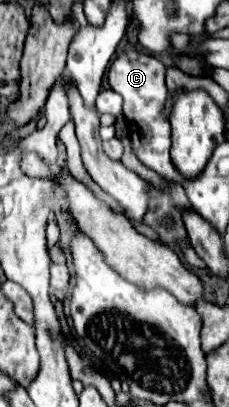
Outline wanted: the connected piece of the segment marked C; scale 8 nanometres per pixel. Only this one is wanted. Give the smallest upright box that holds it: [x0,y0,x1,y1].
[110,53,176,179]

